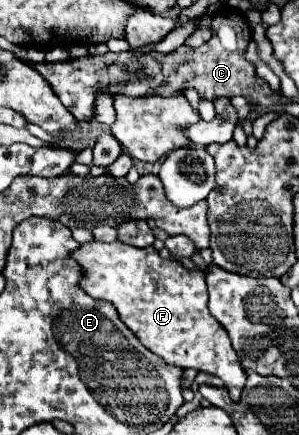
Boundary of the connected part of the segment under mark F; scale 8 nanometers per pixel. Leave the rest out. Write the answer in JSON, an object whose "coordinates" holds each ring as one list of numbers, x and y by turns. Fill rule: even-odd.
{"coordinates":[[98,240,80,244,80,248,70,252,70,258,82,268,80,288,92,298,110,302,118,310,120,320,148,350,168,364,222,378,230,398,234,402,240,400,239,388,246,382,246,372,240,368,232,344,228,344,228,334,224,334,224,328,208,312,204,272,192,272,176,260,160,258,154,246,134,248,120,240,110,244]]}

